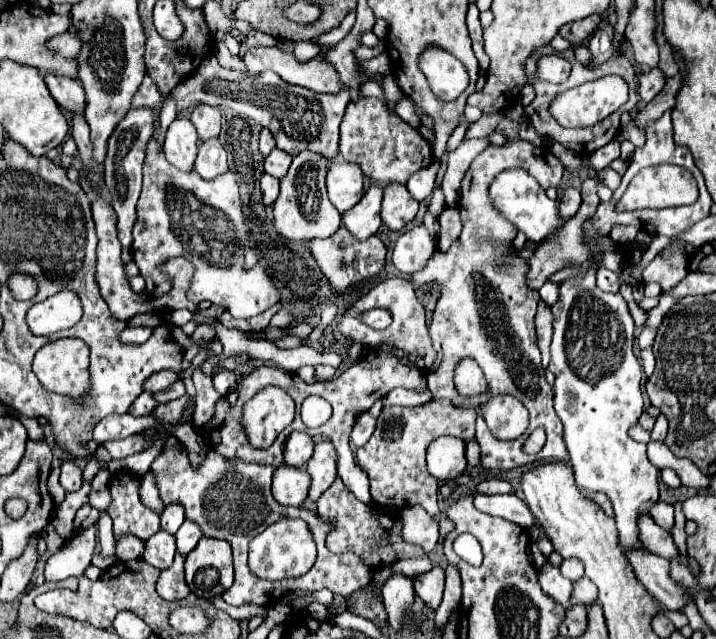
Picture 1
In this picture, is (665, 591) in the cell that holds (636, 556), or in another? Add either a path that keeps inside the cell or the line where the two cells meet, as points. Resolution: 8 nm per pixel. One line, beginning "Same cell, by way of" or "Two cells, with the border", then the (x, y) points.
Same cell, by way of (657, 590)

